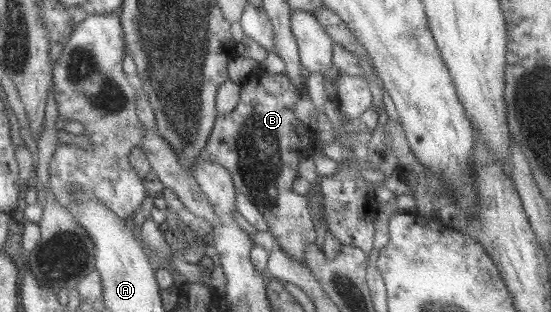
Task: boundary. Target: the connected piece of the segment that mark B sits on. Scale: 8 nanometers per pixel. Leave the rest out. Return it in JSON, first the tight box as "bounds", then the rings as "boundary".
{"bounds":[201,73,317,261],"boundary":[[[286,73],[268,74],[252,77],[242,87],[242,99],[238,107],[232,113],[219,115],[215,129],[208,141],[208,145],[202,151],[201,160],[212,161],[228,169],[234,178],[236,192],[248,195],[256,206],[261,207],[260,212],[268,221],[269,231],[279,242],[279,247],[289,253],[298,261],[307,261],[307,249],[309,245],[316,243],[316,223],[312,219],[309,196],[296,190],[296,182],[300,177],[300,161],[302,157],[310,157],[316,151],[317,139],[315,131],[304,125],[297,117],[293,107],[300,101],[299,91],[290,81]]]}

